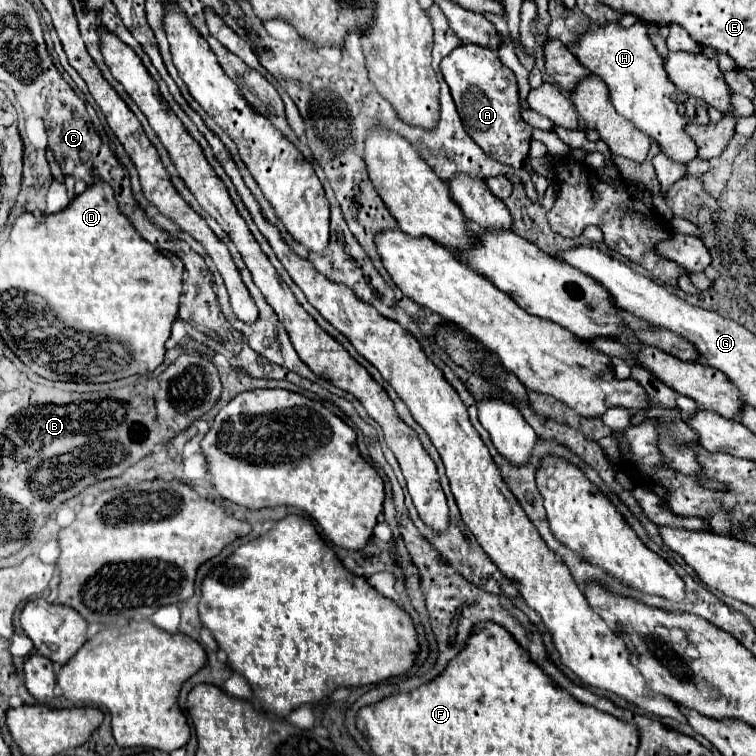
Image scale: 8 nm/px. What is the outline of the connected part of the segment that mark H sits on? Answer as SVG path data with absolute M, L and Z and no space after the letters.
M616 22L606 26L592 24L590 30L578 40L578 48L574 50L574 54L584 68L606 82L610 102L616 112L634 122L638 130L648 134L670 160L686 164L696 158L698 146L686 134L688 120L678 114L678 108L672 102L676 86L668 80L664 58L650 42L644 22L636 22L626 30L622 30Z

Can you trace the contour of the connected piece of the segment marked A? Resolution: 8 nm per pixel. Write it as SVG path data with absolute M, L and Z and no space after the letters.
M466 44L452 50L440 64L442 76L450 86L450 94L472 140L496 162L520 168L528 156L532 142L532 126L522 120L516 76L506 68L494 50Z

